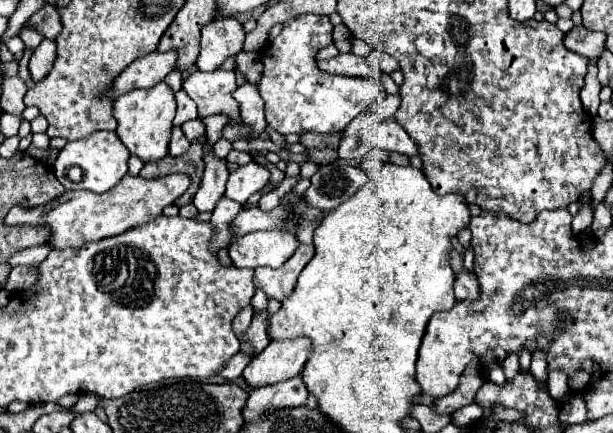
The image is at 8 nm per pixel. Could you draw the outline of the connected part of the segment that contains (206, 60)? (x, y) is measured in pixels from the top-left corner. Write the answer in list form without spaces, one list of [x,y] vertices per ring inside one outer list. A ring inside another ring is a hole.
[[[215,18],[201,28],[201,54],[197,58],[199,70],[217,70],[221,62],[243,50],[245,30],[235,18]]]

